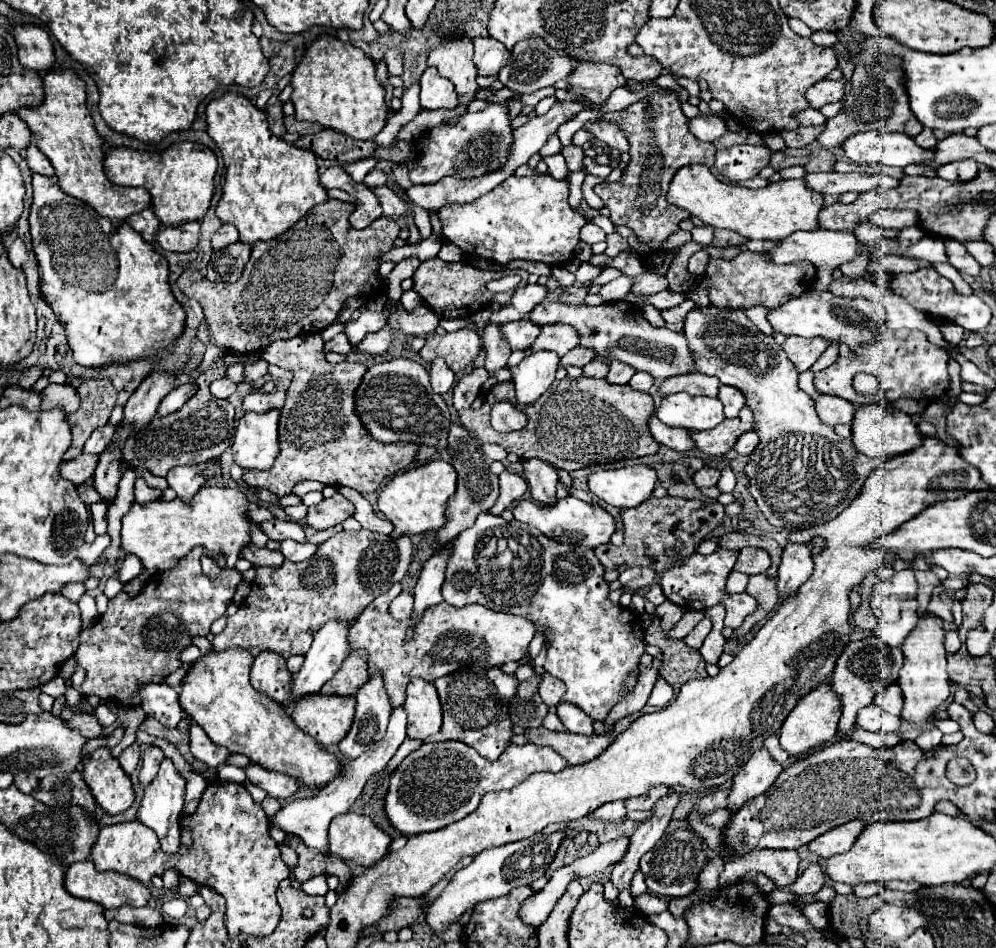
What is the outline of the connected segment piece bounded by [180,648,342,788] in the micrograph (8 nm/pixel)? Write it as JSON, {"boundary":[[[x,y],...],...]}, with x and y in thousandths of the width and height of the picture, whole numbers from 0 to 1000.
{"boundary":[[[239,684],[203,692],[195,698],[183,719],[181,745],[199,766],[205,768],[213,783],[249,797],[251,804],[267,812],[293,819],[307,831],[321,831],[339,821],[343,816],[341,802],[325,791],[313,776],[295,766],[295,759],[279,741],[271,738],[251,722],[253,700],[255,692]]]}

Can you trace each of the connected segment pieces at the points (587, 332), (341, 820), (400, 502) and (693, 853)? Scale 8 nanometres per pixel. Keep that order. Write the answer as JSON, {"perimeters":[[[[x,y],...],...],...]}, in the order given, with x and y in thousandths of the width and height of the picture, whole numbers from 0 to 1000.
{"perimeters":[[[[566,304],[550,308],[546,319],[542,319],[532,331],[534,340],[540,344],[546,342],[570,342],[580,350],[582,365],[598,371],[600,380],[608,382],[627,382],[639,390],[653,392],[657,399],[673,399],[687,392],[693,392],[693,369],[685,350],[675,350],[671,346],[657,346],[647,333],[645,325],[631,319],[610,319],[602,323],[574,323],[562,319],[562,312],[568,310]]],[[[347,857],[331,867],[331,901],[343,907],[373,914],[388,903],[392,888],[394,884],[388,878],[384,878],[369,861]]],[[[432,485],[426,492],[410,494],[404,500],[396,500],[380,523],[382,540],[396,553],[396,559],[391,565],[400,568],[404,563],[440,561],[448,553],[448,536],[456,519],[458,498],[448,485]]],[[[673,873],[657,890],[657,895],[645,903],[643,918],[647,920],[651,939],[655,943],[683,947],[683,945],[695,943],[701,937],[701,922],[711,911],[711,903],[713,903],[713,895],[699,878],[695,878],[691,873],[677,873],[677,876]]]]}

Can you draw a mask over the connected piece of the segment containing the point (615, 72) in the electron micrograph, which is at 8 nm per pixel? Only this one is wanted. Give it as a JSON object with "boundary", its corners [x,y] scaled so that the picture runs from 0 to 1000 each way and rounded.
{"boundary":[[[582,65],[568,82],[568,89],[568,95],[572,99],[586,101],[596,110],[604,110],[616,93],[629,89],[629,82],[624,80],[622,72],[616,72],[612,68]]]}

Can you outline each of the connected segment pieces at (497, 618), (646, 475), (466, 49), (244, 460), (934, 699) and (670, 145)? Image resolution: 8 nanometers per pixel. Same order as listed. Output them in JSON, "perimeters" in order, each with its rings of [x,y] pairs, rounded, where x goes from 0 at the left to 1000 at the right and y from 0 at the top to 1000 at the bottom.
{"perimeters":[[[[403,615],[395,616],[387,627],[376,632],[351,662],[351,684],[369,686],[369,707],[382,707],[388,719],[388,728],[394,736],[394,747],[406,743],[408,724],[414,715],[424,715],[436,719],[442,713],[448,713],[466,700],[478,700],[484,705],[504,703],[512,696],[524,696],[532,675],[538,669],[538,662],[532,654],[520,652],[508,646],[496,646],[482,637],[472,637],[466,641],[456,641],[450,635],[434,639],[420,656],[416,673],[408,671],[408,665],[414,656],[399,655],[392,646],[393,633],[401,628]]],[[[647,491],[604,496],[590,502],[592,519],[618,536],[643,534],[655,523],[659,508],[659,496]]],[[[472,40],[450,42],[436,51],[430,59],[430,70],[436,70],[442,80],[456,89],[460,103],[476,105],[482,97],[478,86],[478,74],[474,65],[474,44]]],[[[281,432],[257,437],[247,435],[239,443],[233,466],[235,487],[245,496],[269,496],[279,481],[279,441]]],[[[930,648],[928,654],[922,658],[918,667],[914,667],[906,681],[908,688],[908,703],[902,713],[902,724],[908,730],[908,749],[906,759],[912,762],[916,768],[934,768],[936,755],[940,753],[942,745],[950,741],[954,734],[954,715],[950,707],[950,686],[948,686],[948,665],[946,654]]],[[[659,95],[645,105],[633,110],[629,116],[610,118],[606,127],[624,133],[629,148],[633,150],[633,171],[627,177],[624,188],[618,194],[600,194],[596,203],[606,211],[608,219],[614,224],[616,236],[629,236],[635,241],[643,253],[649,257],[645,264],[661,262],[665,253],[669,253],[675,245],[681,243],[683,232],[693,230],[687,219],[681,219],[669,211],[671,194],[675,186],[689,173],[707,173],[719,184],[717,177],[717,152],[701,150],[691,137],[691,124],[683,116],[681,99],[675,95]]]]}

